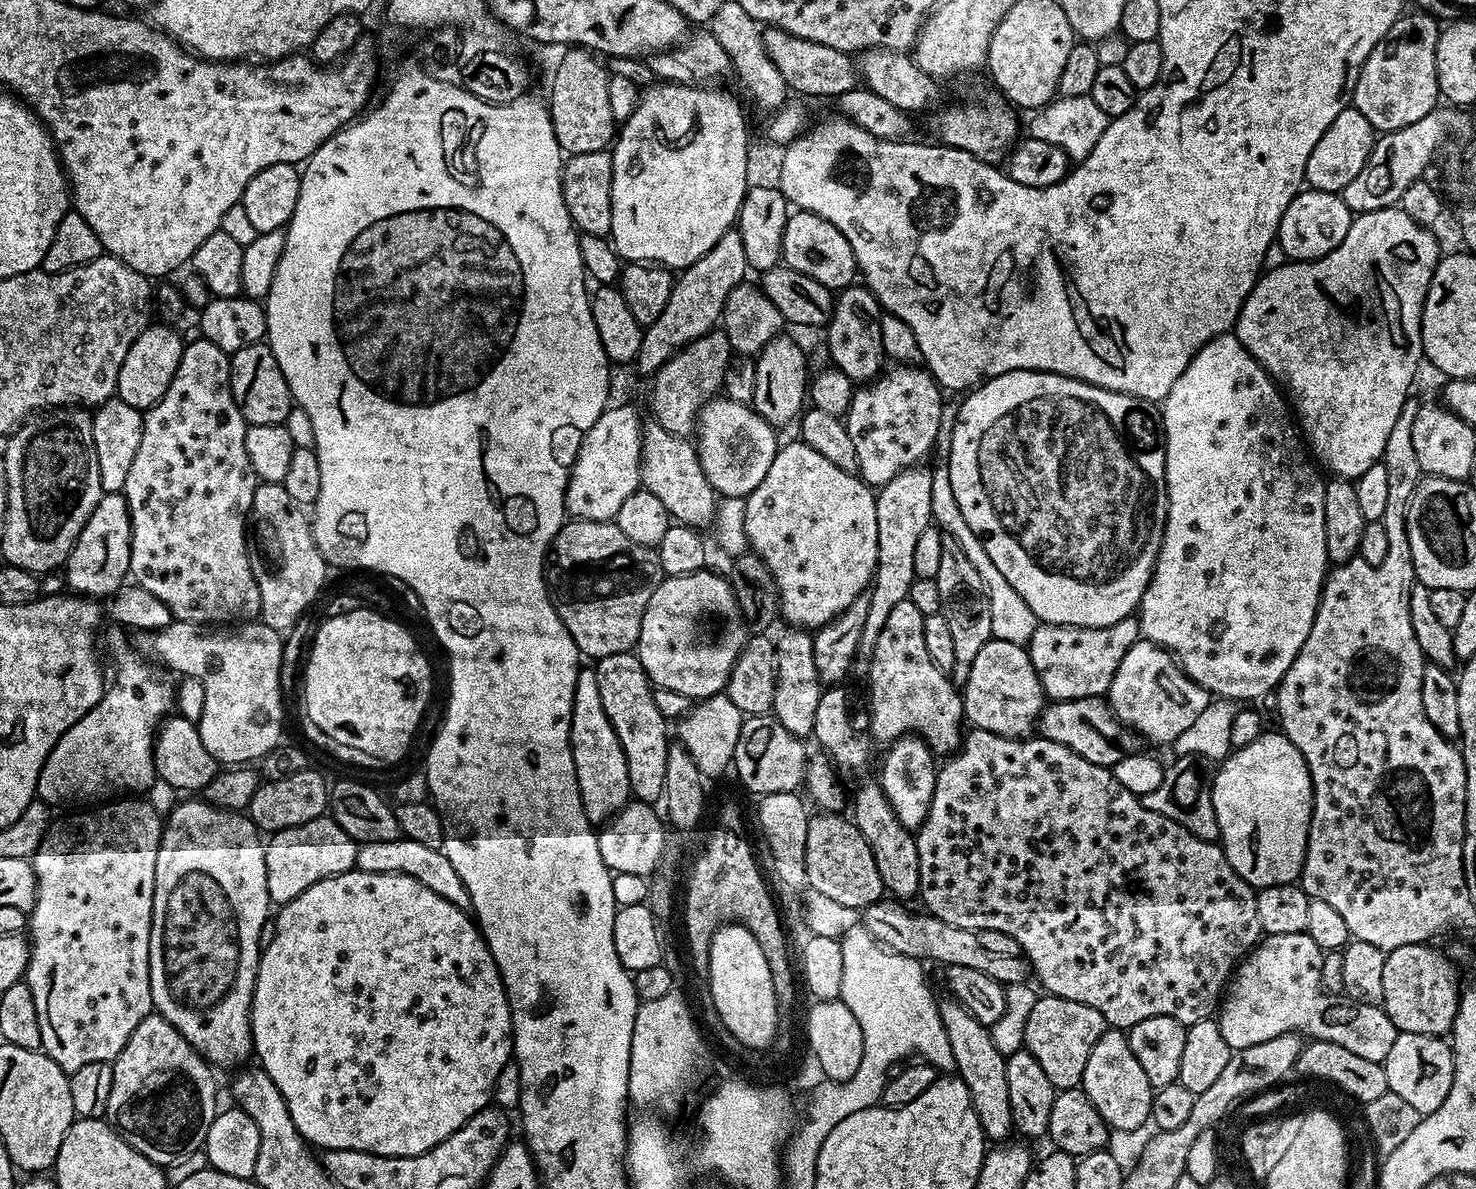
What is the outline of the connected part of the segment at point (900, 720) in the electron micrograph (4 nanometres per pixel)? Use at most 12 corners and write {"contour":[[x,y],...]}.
{"contour":[[898,602],[870,655],[873,741],[960,747],[964,702]]}

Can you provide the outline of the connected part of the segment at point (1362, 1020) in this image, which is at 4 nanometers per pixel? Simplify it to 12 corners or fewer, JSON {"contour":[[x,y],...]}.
{"contour":[[1307,932],[1264,936],[1218,1008],[1232,1050],[1297,1032],[1384,1063],[1383,1007],[1324,992]]}

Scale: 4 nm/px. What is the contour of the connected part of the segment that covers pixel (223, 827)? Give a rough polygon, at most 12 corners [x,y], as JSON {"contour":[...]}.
{"contour":[[162,824],[152,1007],[209,1064],[253,1055],[262,833]]}

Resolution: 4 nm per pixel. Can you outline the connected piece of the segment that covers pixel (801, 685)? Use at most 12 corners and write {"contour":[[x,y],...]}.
{"contour":[[811,631],[775,637],[771,715],[811,737],[822,685]]}

